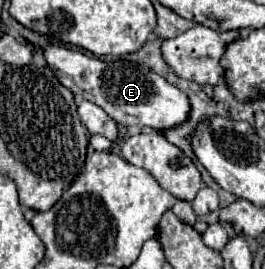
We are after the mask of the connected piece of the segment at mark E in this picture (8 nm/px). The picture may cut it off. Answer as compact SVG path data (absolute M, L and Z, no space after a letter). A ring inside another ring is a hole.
M42 44L40 52L44 54L48 66L54 72L58 72L60 76L72 78L72 82L66 82L66 84L70 86L76 98L98 104L118 124L124 124L124 126L138 124L154 130L166 130L188 118L190 102L186 94L180 92L176 86L168 84L160 74L156 74L148 66L142 66L136 62L124 62L124 60L102 60L86 52L58 46L58 44Z

